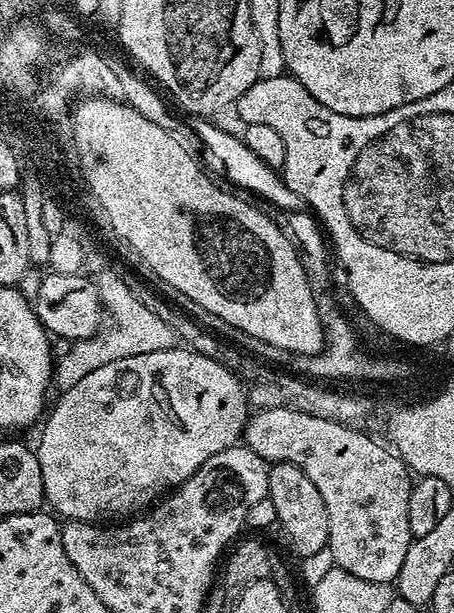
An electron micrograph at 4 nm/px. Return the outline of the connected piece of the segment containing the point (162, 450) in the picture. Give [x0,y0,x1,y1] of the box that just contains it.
[36,345,248,522]

